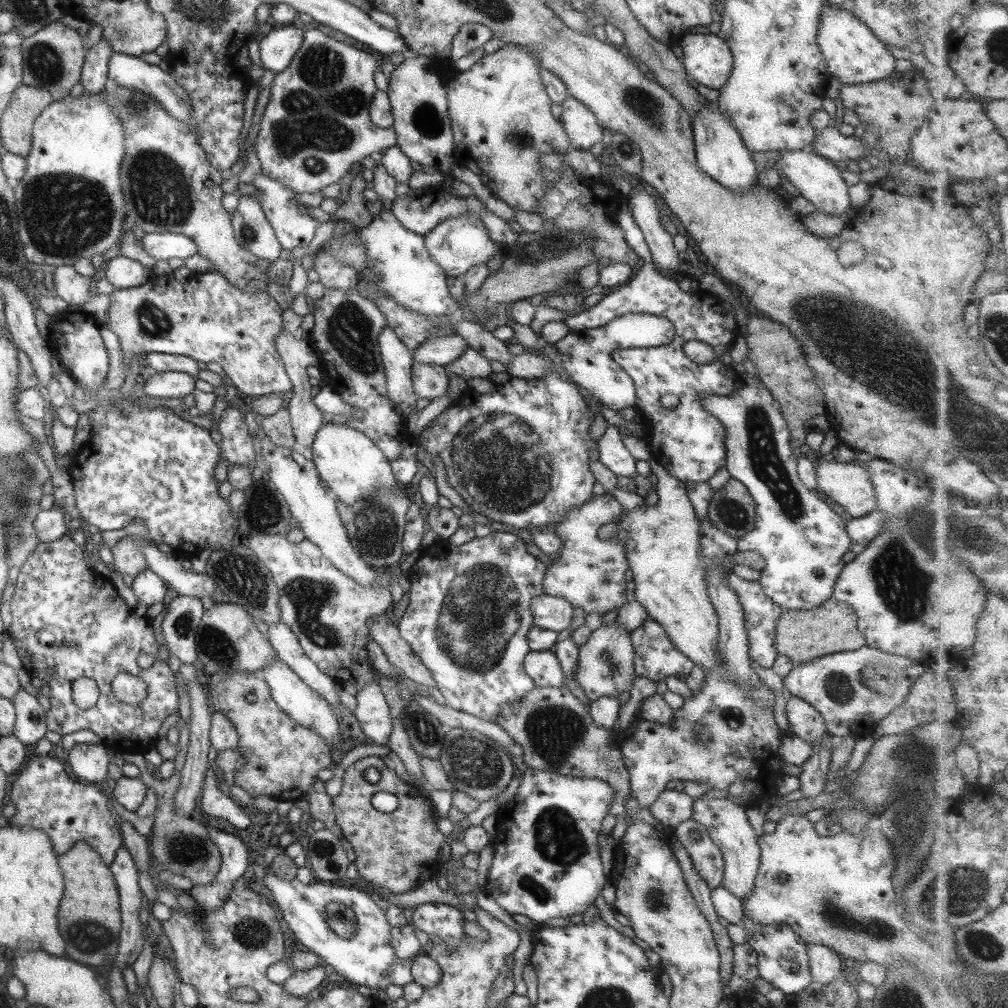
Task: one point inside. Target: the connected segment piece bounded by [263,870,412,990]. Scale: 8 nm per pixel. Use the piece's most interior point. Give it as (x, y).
(366, 958)

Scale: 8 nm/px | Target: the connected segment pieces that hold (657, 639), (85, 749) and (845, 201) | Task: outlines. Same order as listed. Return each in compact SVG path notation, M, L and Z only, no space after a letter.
M643 620L643 624L630 633L630 641L635 676L656 683L671 676L685 676L694 666L687 656L672 647L662 627L653 620Z
M80 743L71 747L67 754L67 764L70 764L73 774L86 782L93 784L106 780L107 752L101 743Z
M808 149L779 151L775 169L782 178L787 179L799 194L813 204L817 211L840 215L851 205L847 196L847 185L841 179L841 166L833 164L822 156L809 152Z

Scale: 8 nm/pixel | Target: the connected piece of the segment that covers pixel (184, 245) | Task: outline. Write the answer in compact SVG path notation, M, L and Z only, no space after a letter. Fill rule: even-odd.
M148 232L138 234L143 251L158 260L185 259L197 254L197 247L189 238L173 232Z

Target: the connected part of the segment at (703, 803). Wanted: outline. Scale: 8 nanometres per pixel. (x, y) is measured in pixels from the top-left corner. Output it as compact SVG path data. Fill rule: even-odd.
M694 800L691 818L707 829L709 838L719 848L724 860L721 887L735 898L747 898L754 889L755 875L760 863L760 848L751 825L745 816L745 808L727 800Z

